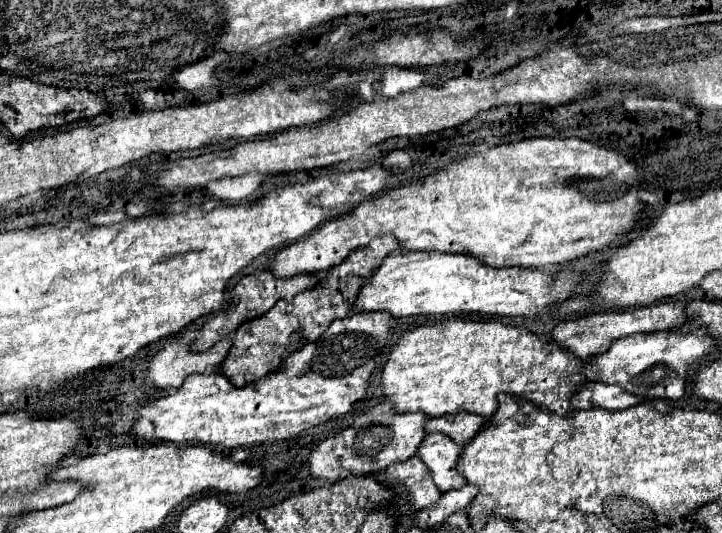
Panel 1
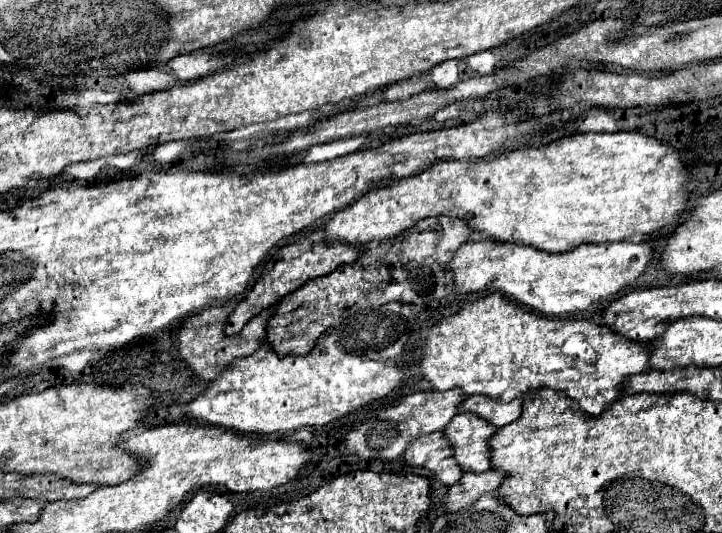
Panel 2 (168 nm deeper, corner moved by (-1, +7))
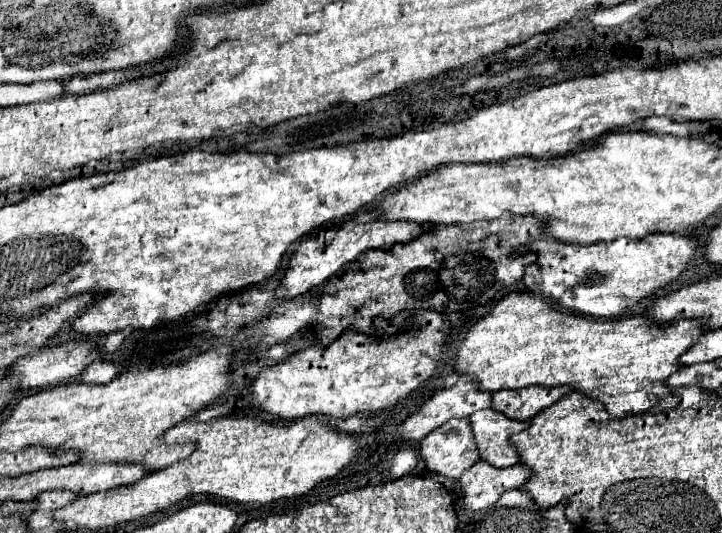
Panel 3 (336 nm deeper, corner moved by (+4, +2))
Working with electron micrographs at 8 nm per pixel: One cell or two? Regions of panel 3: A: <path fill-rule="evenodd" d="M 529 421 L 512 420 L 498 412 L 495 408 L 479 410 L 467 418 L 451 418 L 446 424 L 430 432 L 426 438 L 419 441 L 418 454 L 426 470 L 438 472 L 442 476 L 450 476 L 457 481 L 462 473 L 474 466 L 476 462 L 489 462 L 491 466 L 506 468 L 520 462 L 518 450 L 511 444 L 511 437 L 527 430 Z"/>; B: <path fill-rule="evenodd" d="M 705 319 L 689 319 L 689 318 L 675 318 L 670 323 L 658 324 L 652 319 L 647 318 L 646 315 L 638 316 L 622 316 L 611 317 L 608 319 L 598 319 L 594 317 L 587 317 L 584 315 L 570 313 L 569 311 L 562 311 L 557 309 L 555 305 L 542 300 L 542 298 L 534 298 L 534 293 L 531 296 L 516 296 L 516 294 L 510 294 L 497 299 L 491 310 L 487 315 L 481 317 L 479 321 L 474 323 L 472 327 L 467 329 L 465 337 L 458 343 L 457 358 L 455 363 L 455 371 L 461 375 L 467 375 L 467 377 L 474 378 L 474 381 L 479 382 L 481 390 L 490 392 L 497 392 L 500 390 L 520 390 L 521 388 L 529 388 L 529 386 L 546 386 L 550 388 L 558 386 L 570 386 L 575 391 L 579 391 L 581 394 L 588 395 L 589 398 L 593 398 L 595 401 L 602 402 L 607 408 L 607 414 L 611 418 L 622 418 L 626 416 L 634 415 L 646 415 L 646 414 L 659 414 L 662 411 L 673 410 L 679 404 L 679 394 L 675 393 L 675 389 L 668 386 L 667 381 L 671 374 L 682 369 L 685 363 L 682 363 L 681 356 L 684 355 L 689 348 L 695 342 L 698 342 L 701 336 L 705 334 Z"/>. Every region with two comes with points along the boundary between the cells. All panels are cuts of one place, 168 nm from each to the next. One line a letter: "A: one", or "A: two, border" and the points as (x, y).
A: two, border (469, 417), (470, 430), (477, 445), (478, 455), (481, 458)
B: one

